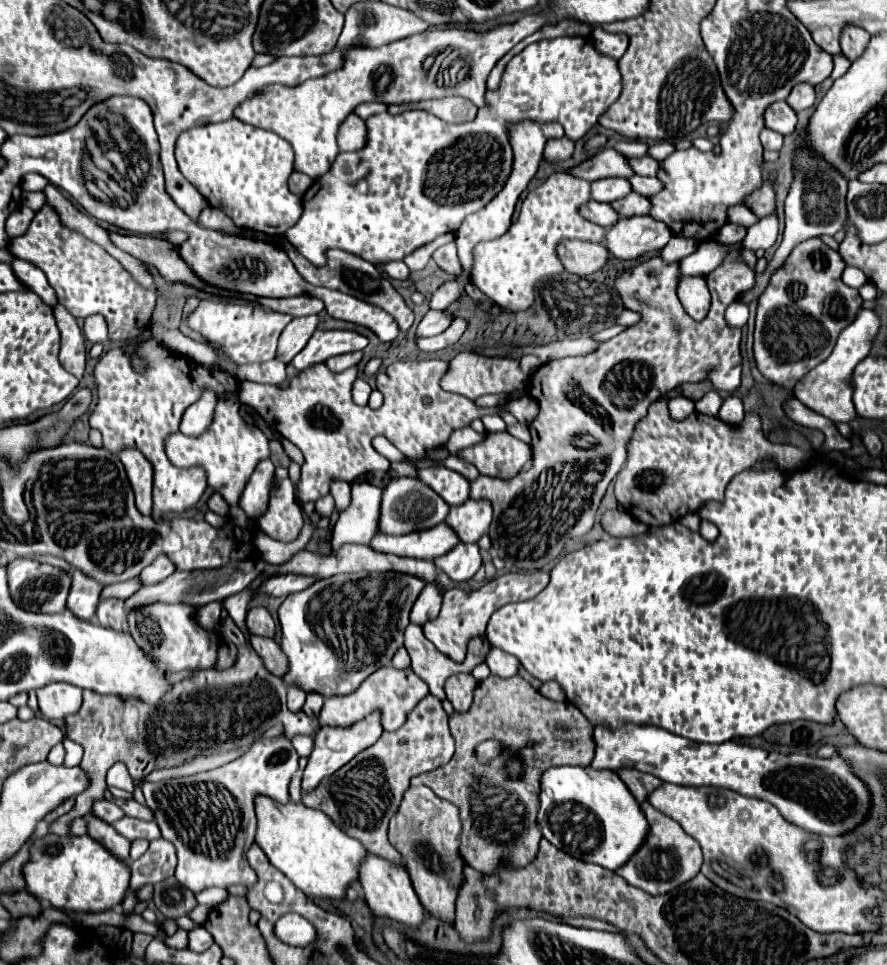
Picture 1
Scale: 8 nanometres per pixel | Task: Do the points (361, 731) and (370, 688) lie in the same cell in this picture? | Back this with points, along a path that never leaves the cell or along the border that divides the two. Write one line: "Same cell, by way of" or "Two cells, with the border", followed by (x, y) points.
Two cells, with the border (319, 727), (349, 728), (351, 725), (356, 724), (357, 721), (363, 720), (370, 714), (377, 712), (381, 718), (383, 732)

